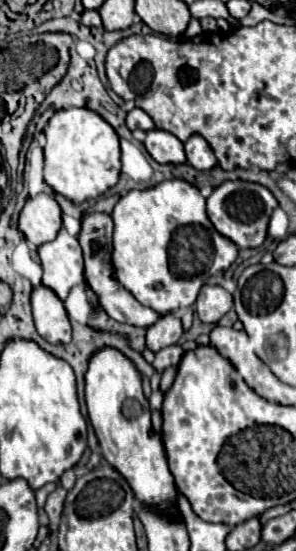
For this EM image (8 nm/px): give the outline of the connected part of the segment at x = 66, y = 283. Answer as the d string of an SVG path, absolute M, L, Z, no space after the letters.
M65 229L59 235L39 247L43 263L43 285L49 287L61 301L69 291L85 281L83 277L83 253L77 237L71 237Z

